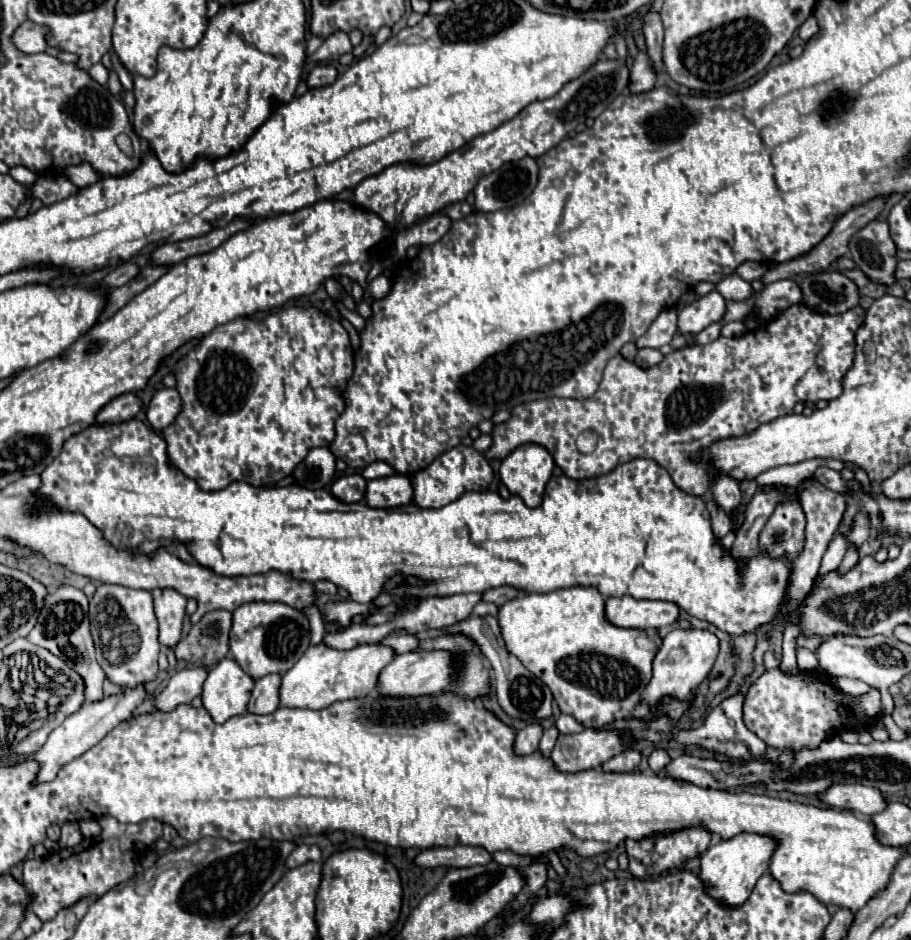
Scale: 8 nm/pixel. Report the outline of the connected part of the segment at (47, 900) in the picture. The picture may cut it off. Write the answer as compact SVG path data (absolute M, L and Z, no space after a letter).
M100 817L98 819L102 827L102 841L94 841L94 845L82 845L76 849L62 849L54 855L48 855L46 859L28 859L24 861L24 885L34 895L32 899L32 911L42 919L48 921L56 917L56 913L62 907L74 905L82 897L100 897L106 891L114 889L118 883L128 881L134 877L136 867L136 853L132 845L136 843L154 843L162 837L162 823L148 819L140 825L122 825L114 817Z

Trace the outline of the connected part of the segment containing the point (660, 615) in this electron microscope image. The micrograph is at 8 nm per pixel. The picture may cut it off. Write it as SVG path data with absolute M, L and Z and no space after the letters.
M630 595L606 599L606 617L610 623L628 629L660 629L680 617L680 609L670 601L634 599Z

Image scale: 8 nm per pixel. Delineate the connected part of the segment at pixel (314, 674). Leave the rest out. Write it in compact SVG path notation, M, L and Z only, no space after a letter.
M326 643L310 645L304 657L282 677L280 705L282 707L304 707L304 709L324 709L334 701L366 697L378 687L380 671L396 657L394 649L382 643L358 645L348 651L338 651Z

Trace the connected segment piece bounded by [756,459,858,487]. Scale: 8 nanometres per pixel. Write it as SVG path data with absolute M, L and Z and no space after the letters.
M812 459L812 461L804 461L804 463L796 463L796 465L784 465L784 467L774 467L768 469L764 473L760 473L756 477L758 487L766 487L766 485L792 485L798 487L802 481L810 479L812 473L818 467L832 467L832 469L848 469L848 471L858 471L856 465L852 463L844 463L838 459Z

